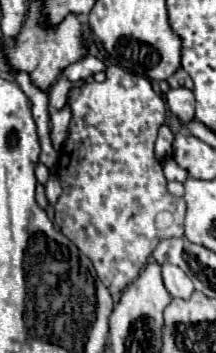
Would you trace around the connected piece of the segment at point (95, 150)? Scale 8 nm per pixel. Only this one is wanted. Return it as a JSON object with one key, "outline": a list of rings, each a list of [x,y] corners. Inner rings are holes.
{"outline":[[[110,66],[106,70],[106,82],[90,82],[74,88],[68,94],[68,100],[72,108],[72,122],[70,134],[60,150],[58,178],[62,194],[56,202],[54,222],[60,232],[92,260],[104,286],[118,296],[140,274],[160,240],[184,234],[186,202],[166,190],[162,162],[158,162],[154,154],[154,142],[158,128],[164,124],[166,104],[158,94],[154,94],[146,78],[130,74],[120,66]]]}

